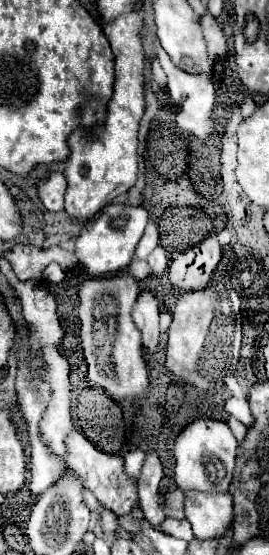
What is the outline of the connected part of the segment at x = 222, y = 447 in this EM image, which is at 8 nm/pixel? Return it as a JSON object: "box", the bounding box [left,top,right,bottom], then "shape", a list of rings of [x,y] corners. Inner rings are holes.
{"box":[173,419,239,491],"shape":[[[197,419],[189,423],[175,439],[173,447],[173,457],[175,457],[175,467],[173,479],[175,485],[181,491],[227,491],[231,477],[233,477],[233,467],[235,467],[235,449],[239,443],[235,443],[235,435],[231,433],[229,425],[223,421],[215,419]]]}

